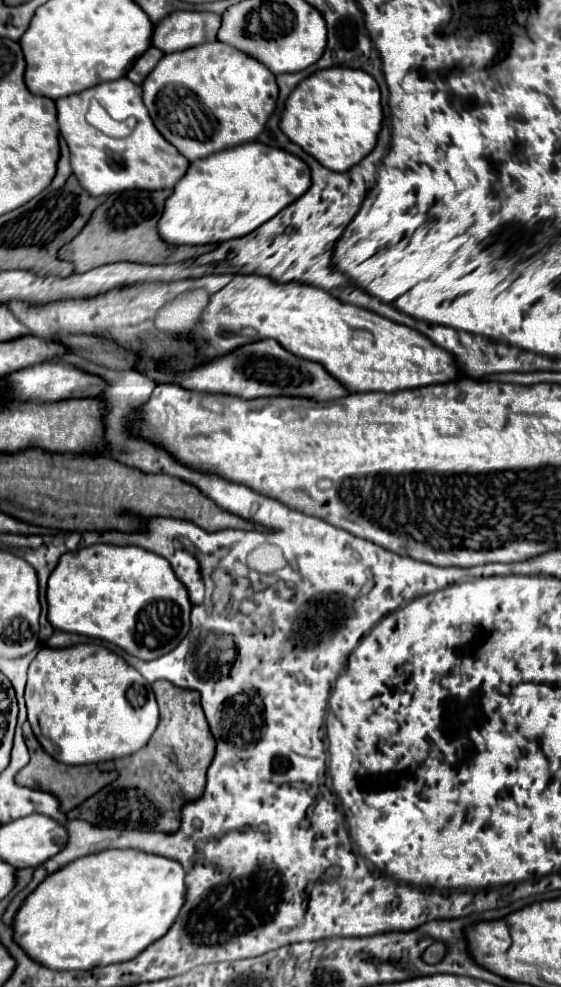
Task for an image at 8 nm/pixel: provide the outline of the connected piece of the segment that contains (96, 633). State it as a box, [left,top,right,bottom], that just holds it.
[48,544,190,660]

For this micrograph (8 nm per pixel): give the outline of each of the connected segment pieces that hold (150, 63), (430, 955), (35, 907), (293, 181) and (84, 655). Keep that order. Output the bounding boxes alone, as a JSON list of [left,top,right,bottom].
[[128,48,164,84],[422,940,448,964],[16,848,186,970],[160,142,310,244],[26,644,158,764]]

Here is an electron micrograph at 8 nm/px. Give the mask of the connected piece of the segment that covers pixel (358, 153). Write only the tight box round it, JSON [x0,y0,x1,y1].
[280,66,382,172]

